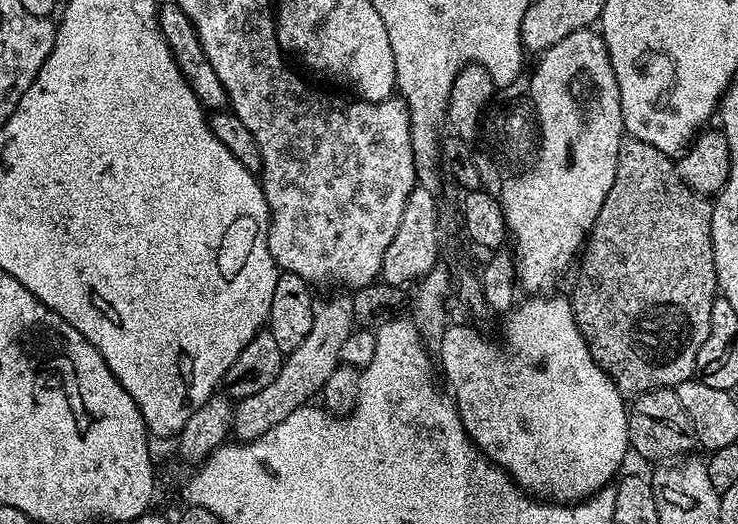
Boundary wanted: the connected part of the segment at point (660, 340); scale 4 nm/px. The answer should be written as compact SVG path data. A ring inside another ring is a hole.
M631 138L620 141L618 166L614 170L614 186L610 186L610 194L606 194L606 202L602 202L602 210L598 210L598 218L592 229L588 231L586 243L582 248L584 261L580 264L580 300L584 303L582 320L590 333L590 344L596 359L605 369L610 370L616 387L629 397L635 398L640 393L652 392L655 388L675 388L682 381L693 379L698 350L702 350L702 342L706 342L706 334L710 334L710 310L714 310L714 302L718 299L718 281L712 245L712 205L713 201L709 197L695 193L682 180L673 157L662 151L653 141ZM686 238L690 238L690 246L684 244ZM640 242L642 242L640 250L634 250L632 244L640 244Z

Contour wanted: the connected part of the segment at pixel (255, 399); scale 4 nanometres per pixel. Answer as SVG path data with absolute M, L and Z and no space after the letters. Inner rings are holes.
M332 294L329 300L317 299L314 303L314 324L310 326L310 334L306 334L302 346L298 350L287 353L282 370L278 370L278 378L270 382L258 394L250 394L250 398L239 401L232 414L231 435L237 436L240 442L257 440L266 430L278 426L294 410L305 407L312 395L321 391L337 365L341 363L340 351L346 340L353 336L354 317L352 301L347 295ZM345 296L345 297L344 297Z

